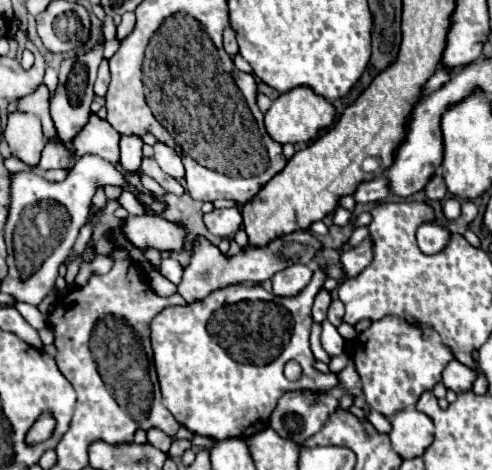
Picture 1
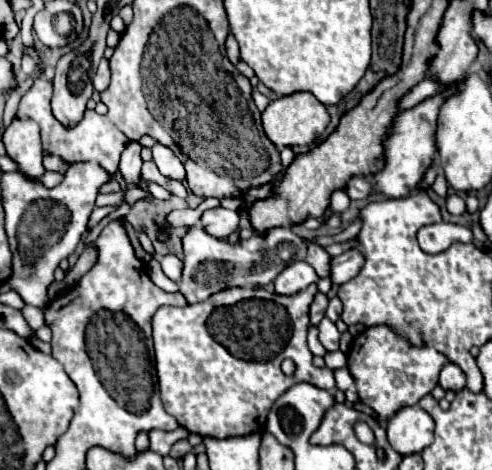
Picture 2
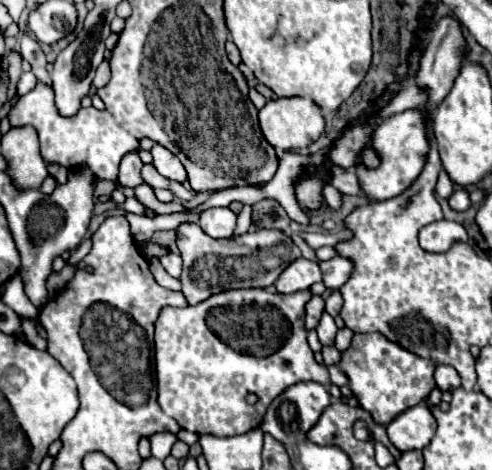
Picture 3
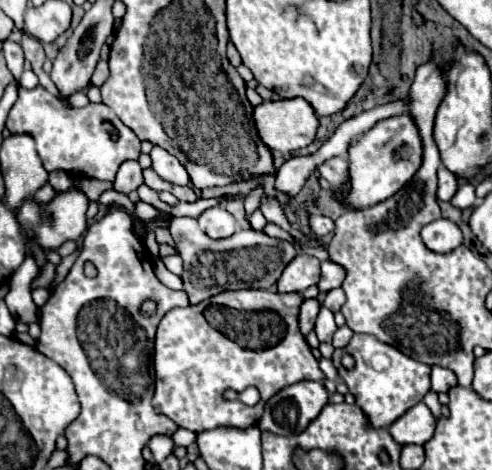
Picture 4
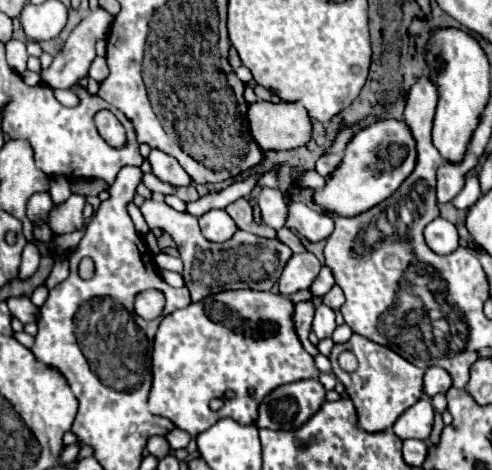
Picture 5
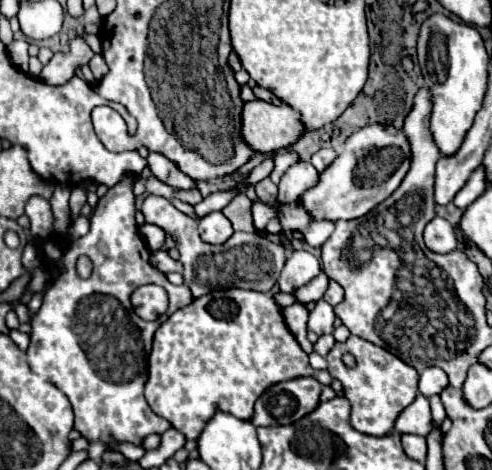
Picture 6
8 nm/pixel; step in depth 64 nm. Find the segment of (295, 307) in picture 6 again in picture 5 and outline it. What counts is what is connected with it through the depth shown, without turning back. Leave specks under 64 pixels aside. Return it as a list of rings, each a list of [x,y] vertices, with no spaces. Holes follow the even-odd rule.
[[[298,302],[296,310],[294,310],[294,326],[296,326],[296,332],[300,336],[300,342],[304,344],[306,352],[312,354],[313,357],[318,354],[318,348],[308,340],[308,334],[312,330],[314,312],[316,312],[316,308],[312,302]]]

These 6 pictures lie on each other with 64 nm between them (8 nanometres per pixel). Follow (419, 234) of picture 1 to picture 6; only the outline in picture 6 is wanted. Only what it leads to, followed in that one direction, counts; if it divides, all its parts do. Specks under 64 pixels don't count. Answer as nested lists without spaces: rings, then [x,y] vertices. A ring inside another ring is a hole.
[[[436,216],[432,222],[426,224],[424,242],[436,254],[448,254],[448,252],[456,250],[456,246],[458,246],[454,228],[450,226],[448,220],[444,220],[440,216]]]

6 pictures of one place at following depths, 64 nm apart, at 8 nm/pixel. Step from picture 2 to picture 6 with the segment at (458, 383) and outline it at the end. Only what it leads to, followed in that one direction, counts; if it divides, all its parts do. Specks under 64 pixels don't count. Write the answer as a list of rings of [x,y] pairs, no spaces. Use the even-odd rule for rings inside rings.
[[[430,366],[420,374],[420,394],[428,398],[434,394],[440,394],[446,386],[448,386],[448,376],[442,368]]]

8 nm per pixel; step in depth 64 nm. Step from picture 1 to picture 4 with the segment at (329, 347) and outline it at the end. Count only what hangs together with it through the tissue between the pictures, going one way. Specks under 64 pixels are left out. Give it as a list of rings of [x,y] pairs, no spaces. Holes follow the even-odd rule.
[[[322,308],[318,314],[318,320],[316,320],[316,328],[314,328],[314,332],[318,334],[318,340],[320,342],[332,342],[336,328],[338,326],[334,322],[334,314],[328,312],[328,308]]]

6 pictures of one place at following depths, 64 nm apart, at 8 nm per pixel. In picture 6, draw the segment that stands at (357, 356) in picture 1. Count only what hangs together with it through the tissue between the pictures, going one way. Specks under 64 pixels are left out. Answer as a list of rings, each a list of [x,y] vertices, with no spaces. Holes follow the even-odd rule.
[[[350,336],[346,342],[336,342],[328,352],[328,372],[332,378],[338,378],[344,386],[344,396],[352,404],[352,426],[358,432],[370,436],[386,436],[398,418],[398,414],[410,406],[418,394],[418,372],[416,368],[402,362],[392,352],[362,340],[358,336]],[[350,352],[356,358],[356,366],[348,368],[342,364],[342,354]]]

